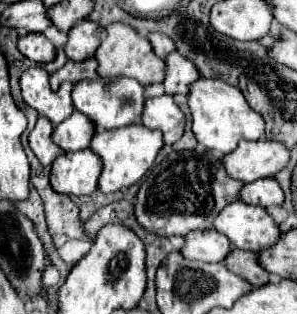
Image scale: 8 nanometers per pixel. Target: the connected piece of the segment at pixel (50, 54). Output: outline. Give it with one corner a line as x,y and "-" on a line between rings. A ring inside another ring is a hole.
43,33
21,35
19,51
35,63
49,63
55,59
55,45

